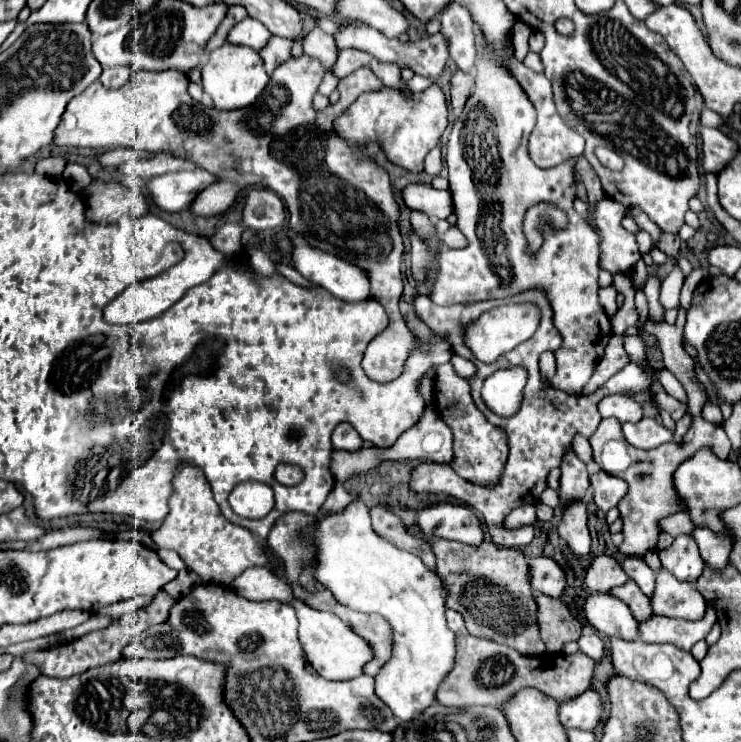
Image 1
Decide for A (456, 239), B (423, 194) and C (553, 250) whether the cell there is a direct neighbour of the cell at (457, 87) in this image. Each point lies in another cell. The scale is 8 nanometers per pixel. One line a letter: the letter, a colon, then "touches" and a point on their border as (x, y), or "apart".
A: apart
B: apart
C: touches (464, 104)

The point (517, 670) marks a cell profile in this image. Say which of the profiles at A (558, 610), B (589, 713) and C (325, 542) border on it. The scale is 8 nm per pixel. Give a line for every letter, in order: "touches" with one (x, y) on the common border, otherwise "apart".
A: touches (553, 653)
B: touches (575, 696)
C: touches (454, 653)

